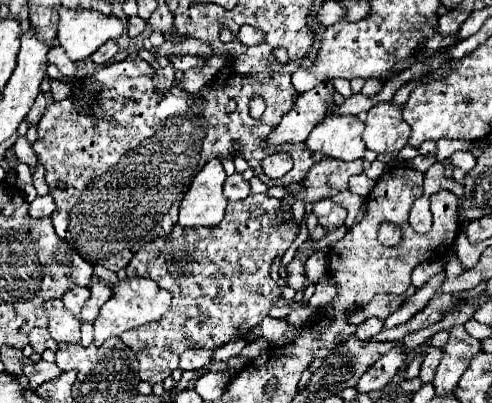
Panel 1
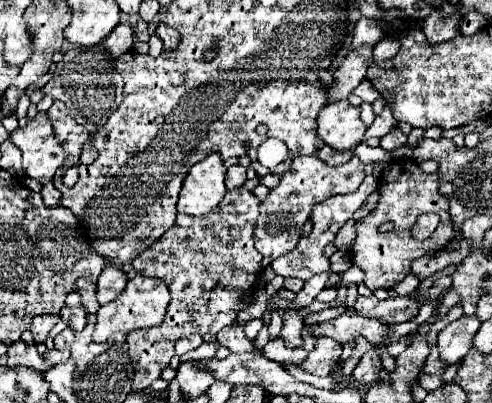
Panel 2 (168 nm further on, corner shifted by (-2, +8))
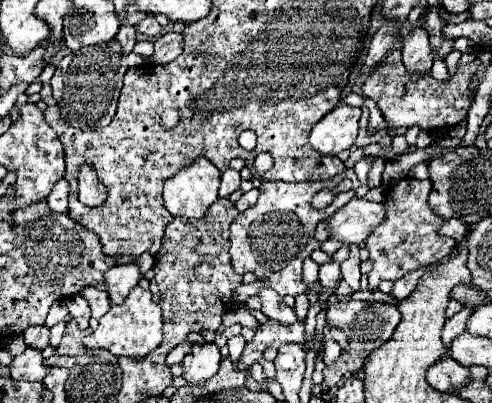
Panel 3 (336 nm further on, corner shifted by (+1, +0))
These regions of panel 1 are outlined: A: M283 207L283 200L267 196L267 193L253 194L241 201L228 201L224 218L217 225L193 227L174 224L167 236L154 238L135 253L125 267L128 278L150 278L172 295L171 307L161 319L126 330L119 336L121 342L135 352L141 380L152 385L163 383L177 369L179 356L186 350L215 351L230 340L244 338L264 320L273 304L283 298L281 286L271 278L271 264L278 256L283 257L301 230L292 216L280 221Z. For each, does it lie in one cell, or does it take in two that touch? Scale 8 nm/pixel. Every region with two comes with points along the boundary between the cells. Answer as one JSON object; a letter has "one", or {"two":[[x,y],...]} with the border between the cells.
{"A":"one"}

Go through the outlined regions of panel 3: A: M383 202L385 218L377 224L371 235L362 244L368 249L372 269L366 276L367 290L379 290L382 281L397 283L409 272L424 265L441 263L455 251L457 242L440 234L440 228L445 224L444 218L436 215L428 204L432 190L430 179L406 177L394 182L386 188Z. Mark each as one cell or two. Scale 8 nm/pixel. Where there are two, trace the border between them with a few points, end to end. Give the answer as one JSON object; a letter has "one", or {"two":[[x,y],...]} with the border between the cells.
{"A":"one"}

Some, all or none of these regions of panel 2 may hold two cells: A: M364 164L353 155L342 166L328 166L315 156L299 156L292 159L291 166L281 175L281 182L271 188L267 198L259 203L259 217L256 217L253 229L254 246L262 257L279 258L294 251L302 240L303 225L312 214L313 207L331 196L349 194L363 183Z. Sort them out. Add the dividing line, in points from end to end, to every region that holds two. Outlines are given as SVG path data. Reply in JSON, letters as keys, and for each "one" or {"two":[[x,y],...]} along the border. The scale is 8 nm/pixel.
{"A":"one"}

